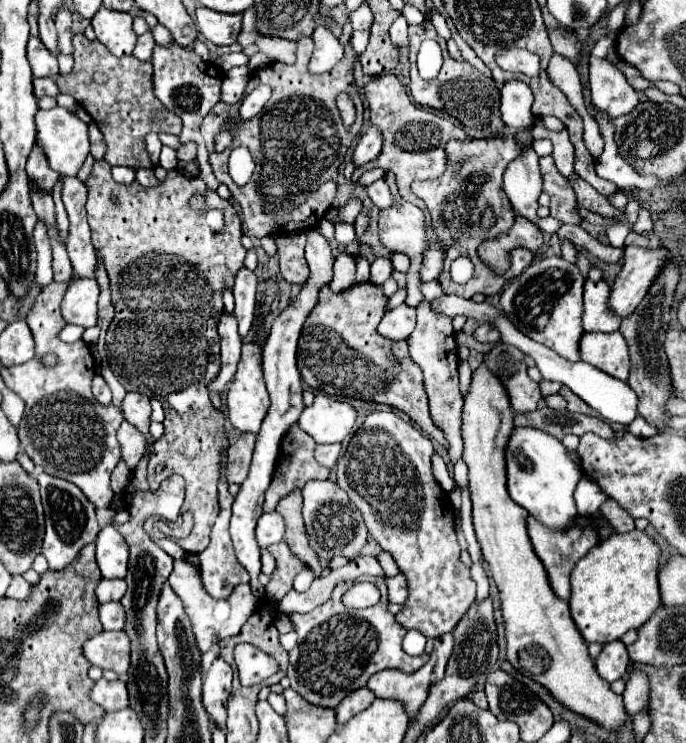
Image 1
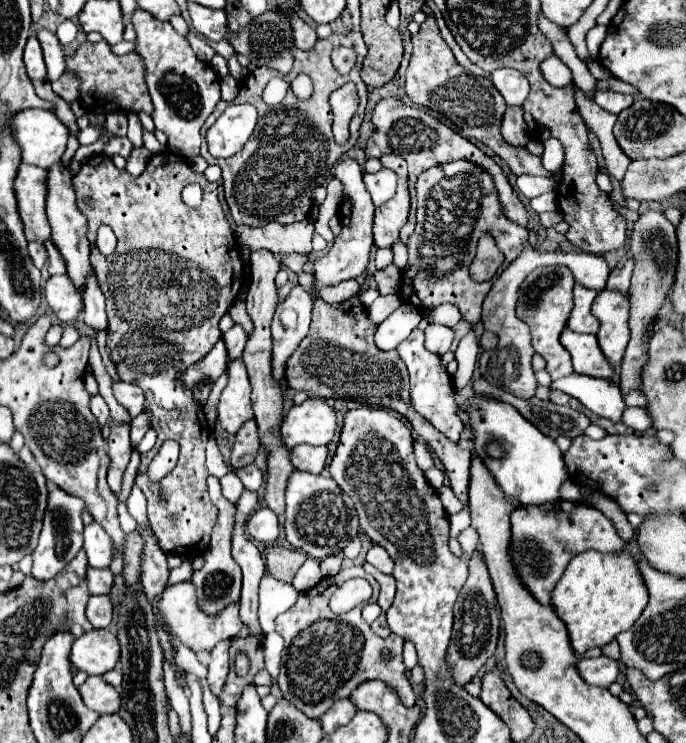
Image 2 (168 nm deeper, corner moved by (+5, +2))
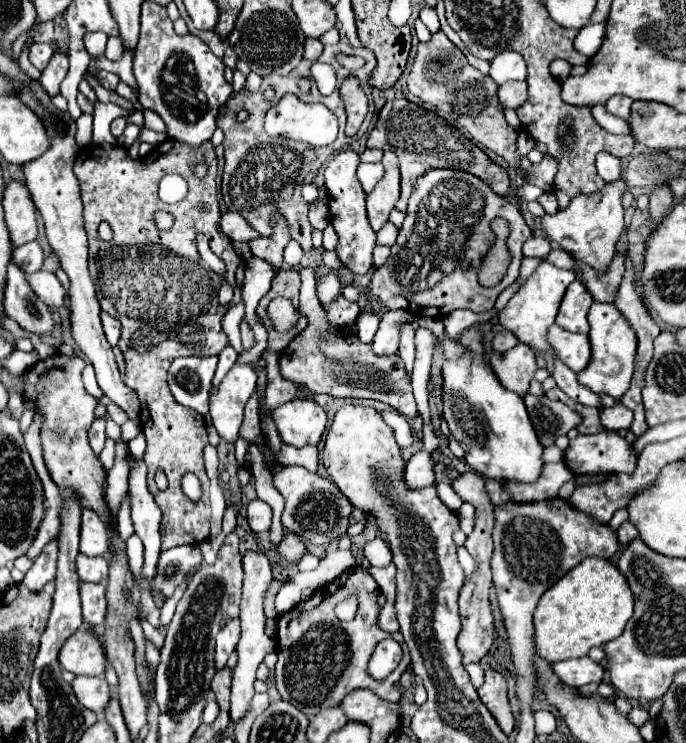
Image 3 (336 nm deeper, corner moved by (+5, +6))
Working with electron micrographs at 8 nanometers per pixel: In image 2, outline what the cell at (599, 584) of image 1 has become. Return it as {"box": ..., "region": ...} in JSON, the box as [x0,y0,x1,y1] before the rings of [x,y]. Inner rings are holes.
{"box":[550,550,648,656],"region":[[[588,550],[572,558],[552,592],[550,606],[568,628],[572,650],[582,656],[586,650],[594,646],[602,648],[612,642],[616,634],[632,628],[646,602],[648,592],[644,588],[644,580],[640,580],[636,562],[628,552],[622,550],[618,554],[602,554]]]}

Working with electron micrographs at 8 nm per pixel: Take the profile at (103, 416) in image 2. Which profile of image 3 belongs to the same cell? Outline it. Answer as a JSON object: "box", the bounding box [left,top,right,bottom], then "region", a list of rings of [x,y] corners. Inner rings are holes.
{"box":[88,416,106,454],"region":[[[106,416],[96,418],[96,422],[90,426],[88,440],[90,440],[92,450],[94,450],[96,454],[100,454],[102,448],[104,448],[104,440],[106,440]]]}

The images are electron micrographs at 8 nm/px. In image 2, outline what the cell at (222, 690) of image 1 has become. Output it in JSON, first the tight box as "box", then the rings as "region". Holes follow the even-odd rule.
{"box":[208,640,230,696],"region":[[[222,640],[214,646],[212,650],[212,660],[208,666],[208,684],[212,688],[212,692],[218,696],[224,682],[226,682],[226,674],[228,674],[228,648],[230,648],[230,640]]]}

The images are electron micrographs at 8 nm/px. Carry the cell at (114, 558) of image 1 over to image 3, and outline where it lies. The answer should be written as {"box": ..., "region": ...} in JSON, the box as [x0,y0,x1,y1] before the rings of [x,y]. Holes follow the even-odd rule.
{"box":[80,510,110,556],"region":[[[84,510],[80,530],[80,552],[86,556],[106,556],[108,538],[110,536],[104,526],[104,520],[94,510]]]}

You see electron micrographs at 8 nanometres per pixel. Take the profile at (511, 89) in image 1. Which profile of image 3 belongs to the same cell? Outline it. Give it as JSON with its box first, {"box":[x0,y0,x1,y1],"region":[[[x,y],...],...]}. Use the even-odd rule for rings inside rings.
{"box":[490,52,526,84],"region":[[[502,52],[490,62],[490,76],[496,84],[506,84],[508,80],[526,80],[526,64],[518,52]]]}

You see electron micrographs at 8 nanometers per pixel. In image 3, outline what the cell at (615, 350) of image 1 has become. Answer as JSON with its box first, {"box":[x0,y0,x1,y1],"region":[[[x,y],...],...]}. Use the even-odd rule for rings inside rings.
{"box":[548,324,592,372],"region":[[[552,324],[548,330],[548,342],[560,356],[560,360],[572,368],[574,372],[582,372],[584,364],[588,364],[588,356],[592,356],[592,348],[588,348],[590,340],[584,334],[572,334],[558,324]]]}

